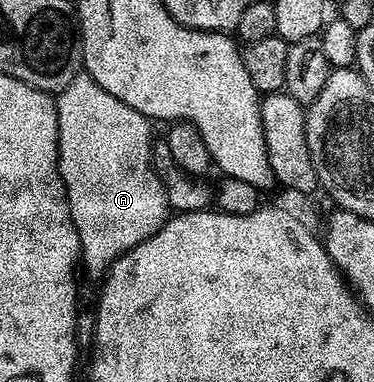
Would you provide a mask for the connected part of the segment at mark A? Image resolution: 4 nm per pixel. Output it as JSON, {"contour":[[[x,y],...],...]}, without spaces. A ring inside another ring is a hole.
{"contour":[[[84,71],[78,73],[75,79],[71,79],[68,87],[61,93],[56,94],[55,100],[57,102],[57,169],[61,172],[61,182],[65,184],[65,195],[69,199],[71,219],[75,231],[79,235],[79,243],[81,244],[80,264],[83,266],[84,272],[86,269],[91,276],[101,279],[109,272],[117,258],[134,249],[139,243],[146,241],[151,235],[155,235],[155,231],[163,228],[170,216],[171,210],[167,203],[165,185],[161,181],[161,176],[157,173],[157,168],[153,165],[155,134],[153,134],[152,127],[154,128],[154,126],[151,124],[150,118],[145,117],[139,111],[135,111],[135,107],[127,107],[127,103],[115,99],[115,95],[107,95],[107,91],[103,91],[103,87],[99,87],[99,83],[95,83],[95,79],[91,79],[88,73]]]}

